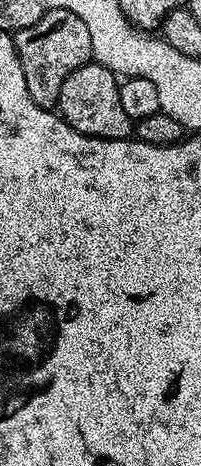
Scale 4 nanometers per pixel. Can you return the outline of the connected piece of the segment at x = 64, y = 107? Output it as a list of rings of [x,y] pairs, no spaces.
[[[94,62],[81,65],[61,86],[57,111],[64,122],[86,136],[125,140],[132,135],[133,122],[121,107],[120,81],[115,73]]]

